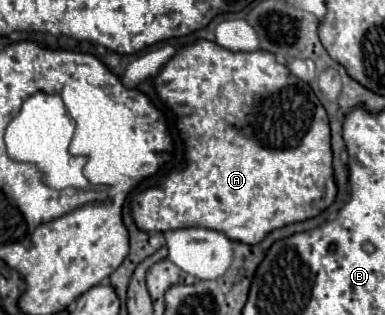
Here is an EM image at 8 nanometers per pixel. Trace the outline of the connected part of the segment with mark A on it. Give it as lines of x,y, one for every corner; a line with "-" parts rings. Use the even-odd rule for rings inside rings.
200,39
200,41
196,41
196,43
192,43
192,45
188,45
188,47
184,47
184,49
180,49
180,51
178,51
178,53
176,53
176,55
174,55
174,57
172,57
172,59
170,59
170,61
168,61
168,63
166,63
166,65
164,65
164,67
162,67
162,69
160,69
160,73
158,73
158,75
156,75
156,79
154,79
154,89
156,89
156,93
158,93
158,97
160,97
160,101
162,101
162,103
164,103
164,105
166,105
166,107
168,107
168,109
170,109
170,111
172,111
172,113
174,113
174,115
176,115
176,129
178,129
178,133
180,133
180,139
182,139
182,143
184,143
184,163
182,163
182,165
180,165
180,167
178,167
178,169
174,169
174,171
170,171
170,173
168,173
168,175
166,175
166,177
164,177
164,179
162,179
162,181
160,181
160,185
156,185
156,187
150,187
150,189
146,189
146,191
142,191
142,193
136,193
136,195
134,195
134,197
132,197
132,201
130,201
130,211
132,211
132,217
134,217
134,223
136,223
136,227
138,227
138,229
142,229
142,231
160,231
160,233
164,233
164,231
170,231
170,229
182,229
182,227
206,227
206,229
216,229
216,231
220,231
220,233
224,233
224,235
226,235
226,237
230,237
230,239
232,239
232,241
240,241
240,243
248,243
248,245
256,245
256,243
260,243
260,241
262,241
262,239
264,239
264,237
266,237
266,235
268,235
268,233
270,233
270,231
274,231
274,229
280,229
280,227
284,227
284,225
290,225
290,223
296,223
296,221
304,221
304,219
310,219
310,217
316,217
316,215
318,215
318,213
322,213
322,211
324,211
324,209
326,209
326,207
328,207
328,205
330,205
330,203
332,203
332,201
334,201
334,197
336,197
336,183
334,183
334,171
332,171
332,151
330,151
330,125
328,125
328,115
326,115
326,111
324,111
324,107
322,107
322,105
320,105
320,101
318,101
318,97
316,97
316,95
314,95
314,91
312,91
312,89
310,89
310,85
308,85
308,83
304,83
304,81
300,81
300,79
298,79
298,77
292,77
292,75
290,75
290,71
288,71
288,69
286,69
286,65
284,65
284,63
280,63
280,61
278,61
278,59
276,59
276,55
274,55
274,53
268,53
268,51
262,51
262,49
258,49
258,51
248,51
248,53
244,53
244,51
238,51
238,53
234,53
234,51
228,51
228,49
224,49
224,47
220,47
220,45
216,45
216,43
212,43
212,41
204,41
204,39
-
324,187
326,187
326,199
324,199
324,209
308,209
308,207
310,207
310,203
314,203
314,201
316,201
316,199
320,199
320,197
322,197
322,195
324,195

